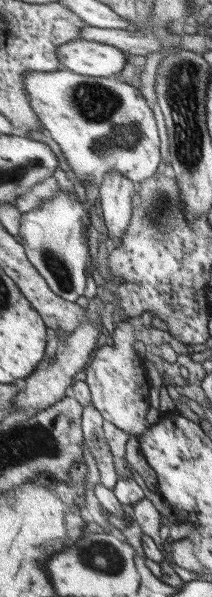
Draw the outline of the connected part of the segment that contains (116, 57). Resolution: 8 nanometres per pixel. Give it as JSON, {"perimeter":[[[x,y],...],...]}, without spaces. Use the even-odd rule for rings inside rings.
{"perimeter":[[[81,38],[67,42],[56,53],[60,58],[61,69],[90,77],[114,77],[114,73],[118,73],[126,63],[120,49]]]}

